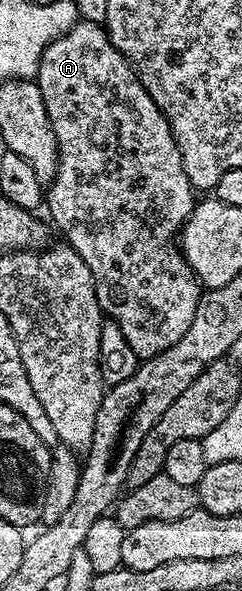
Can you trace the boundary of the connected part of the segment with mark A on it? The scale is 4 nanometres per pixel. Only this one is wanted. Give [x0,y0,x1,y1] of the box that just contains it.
[37,19,201,361]

